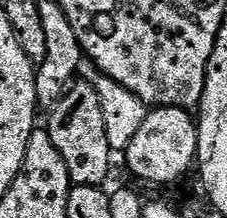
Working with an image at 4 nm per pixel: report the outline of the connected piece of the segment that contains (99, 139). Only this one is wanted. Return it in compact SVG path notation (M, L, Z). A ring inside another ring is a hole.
M79 80L71 85L69 93L53 106L48 122L50 138L56 143L56 151L64 155L64 163L70 172L74 185L105 186L110 177L110 156L108 127L104 127L104 111L100 107L100 95L87 81Z

